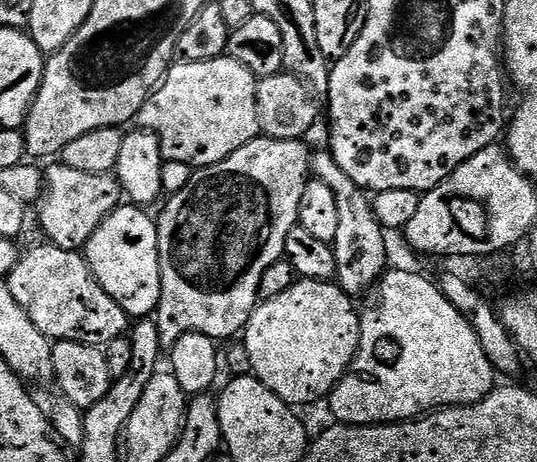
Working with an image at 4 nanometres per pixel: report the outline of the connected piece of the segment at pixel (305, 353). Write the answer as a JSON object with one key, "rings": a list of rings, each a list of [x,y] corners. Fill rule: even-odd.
{"rings":[[[300,279],[290,289],[286,289],[286,293],[278,293],[278,297],[273,299],[265,299],[252,311],[252,316],[247,325],[244,326],[242,332],[242,342],[246,349],[246,353],[250,357],[250,365],[252,366],[251,374],[262,381],[262,385],[266,385],[266,389],[270,389],[275,393],[282,402],[291,405],[293,408],[301,409],[307,403],[316,403],[320,398],[331,396],[332,391],[336,388],[336,382],[347,373],[348,368],[352,365],[352,360],[356,358],[356,351],[360,347],[360,315],[358,307],[354,304],[353,296],[347,295],[340,286],[335,282],[325,281],[322,279]]]}

